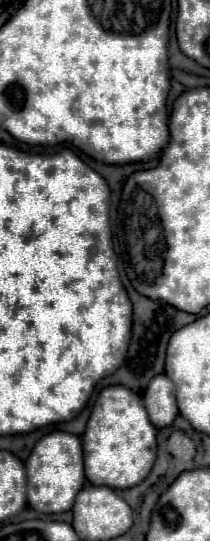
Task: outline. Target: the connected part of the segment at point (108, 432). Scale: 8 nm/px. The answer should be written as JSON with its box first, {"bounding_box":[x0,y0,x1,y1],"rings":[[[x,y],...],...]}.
{"bounding_box":[81,385,157,489],"rings":[[[123,385],[105,387],[93,405],[85,435],[81,437],[87,481],[93,485],[107,485],[111,489],[131,489],[137,483],[141,483],[149,475],[149,471],[155,463],[155,457],[157,457],[157,437],[155,435],[157,435],[157,431],[149,421],[149,415],[145,411],[141,395],[133,393],[131,389],[127,389]]]}

